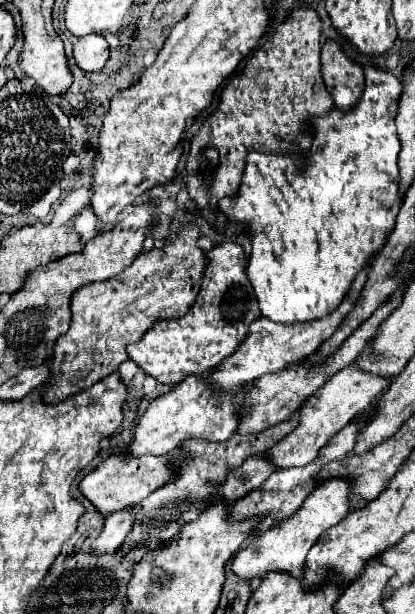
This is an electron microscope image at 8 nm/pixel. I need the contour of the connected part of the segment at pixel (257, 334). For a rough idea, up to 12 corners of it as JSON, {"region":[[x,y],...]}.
{"region":[[369,266],[323,322],[257,318],[209,380],[241,390],[317,352],[361,294]]}

